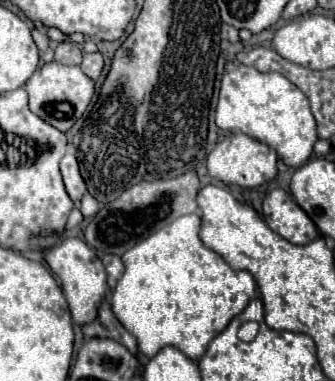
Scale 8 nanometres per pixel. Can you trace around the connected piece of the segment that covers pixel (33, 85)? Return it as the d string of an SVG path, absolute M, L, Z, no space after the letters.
M48 62L40 66L30 80L26 80L26 92L28 92L28 106L30 110L52 124L54 128L66 132L74 126L74 122L82 116L86 106L90 104L90 98L94 96L94 82L80 70L80 66L64 66L58 62Z

